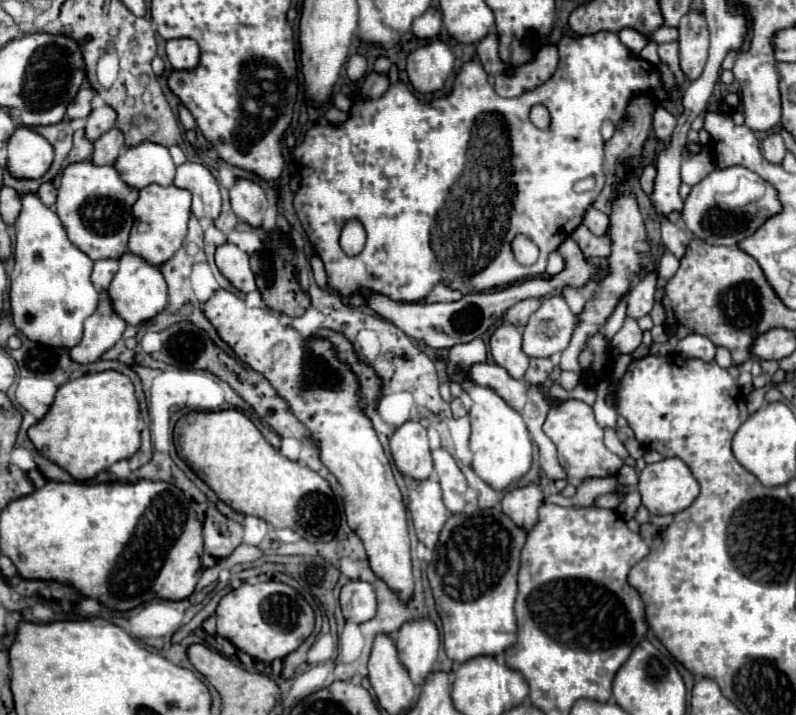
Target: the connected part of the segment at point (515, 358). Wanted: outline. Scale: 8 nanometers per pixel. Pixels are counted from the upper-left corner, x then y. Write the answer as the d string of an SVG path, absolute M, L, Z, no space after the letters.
M503 323L491 335L491 355L497 365L505 367L515 379L521 379L529 367L529 357L523 353L523 335L521 329Z

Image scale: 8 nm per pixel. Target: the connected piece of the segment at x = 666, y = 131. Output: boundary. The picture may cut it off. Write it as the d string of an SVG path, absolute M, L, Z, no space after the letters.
M657 107L655 113L653 113L653 127L655 127L655 135L659 141L663 141L665 145L671 143L671 135L675 131L675 125L677 125L677 119L665 111L663 107Z

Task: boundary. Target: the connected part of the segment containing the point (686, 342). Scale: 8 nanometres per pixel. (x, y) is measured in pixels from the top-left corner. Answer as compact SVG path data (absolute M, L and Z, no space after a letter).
M687 335L677 343L677 353L687 359L701 359L713 361L715 359L715 345L703 335Z

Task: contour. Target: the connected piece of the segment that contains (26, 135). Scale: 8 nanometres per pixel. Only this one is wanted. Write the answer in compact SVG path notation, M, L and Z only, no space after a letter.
M19 127L7 145L7 169L19 179L41 179L55 159L53 145L29 127Z

